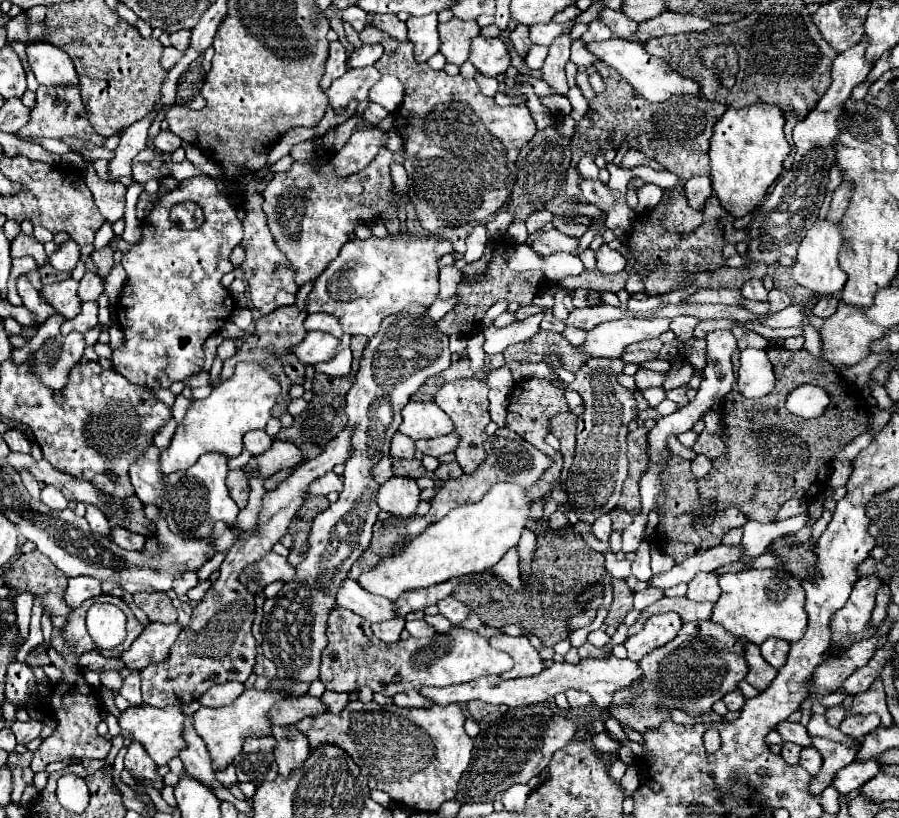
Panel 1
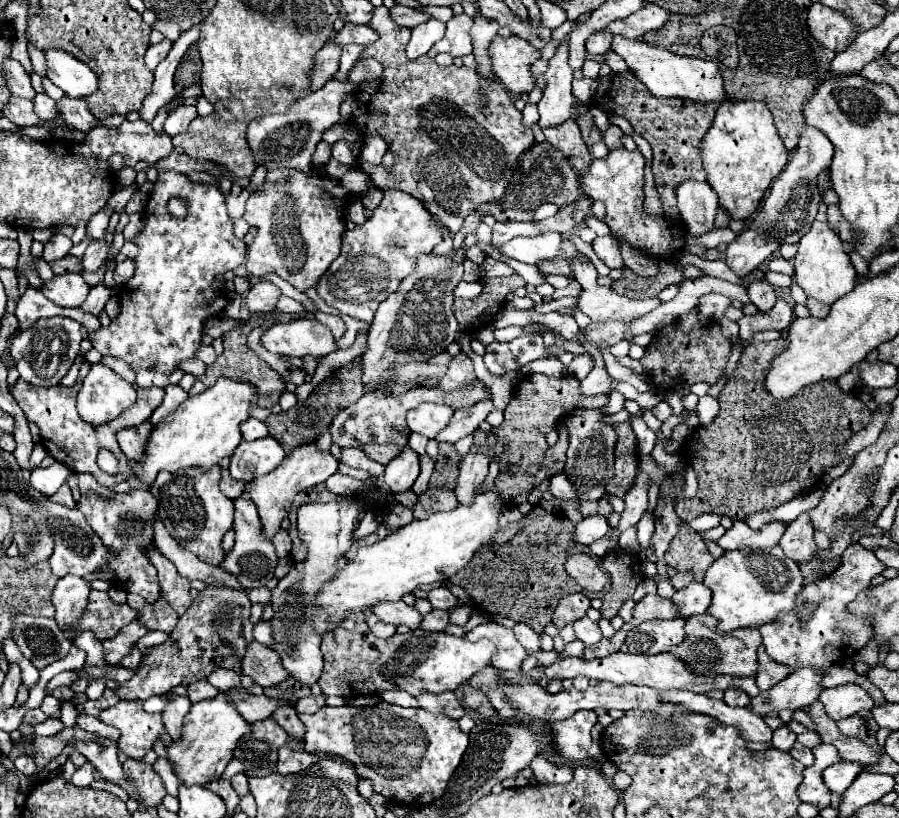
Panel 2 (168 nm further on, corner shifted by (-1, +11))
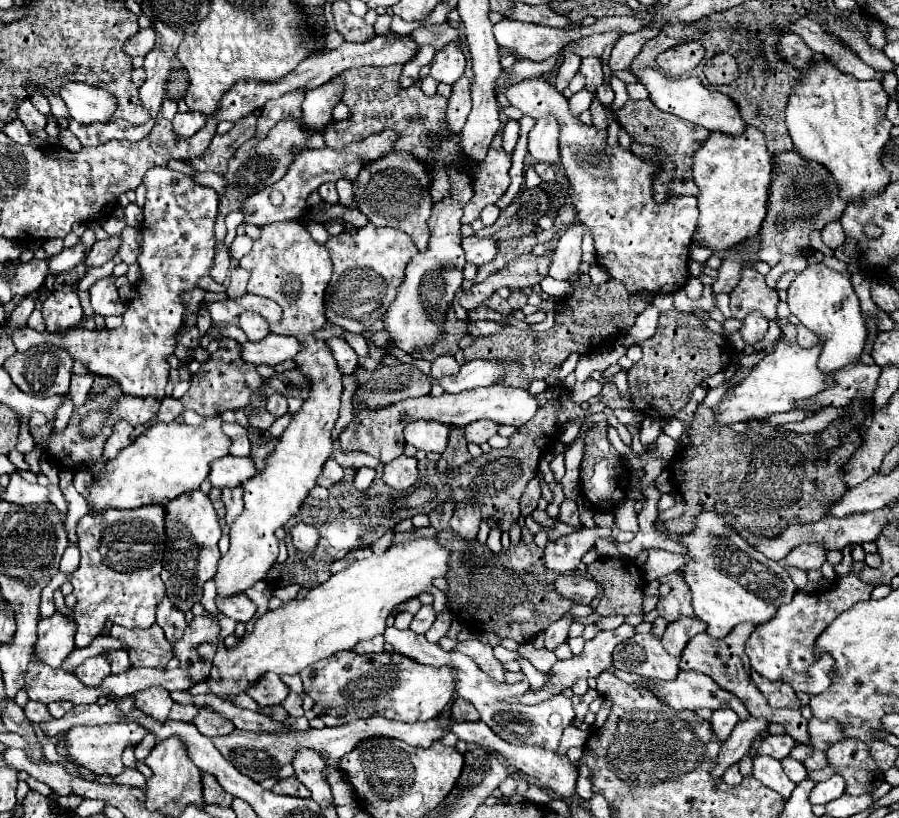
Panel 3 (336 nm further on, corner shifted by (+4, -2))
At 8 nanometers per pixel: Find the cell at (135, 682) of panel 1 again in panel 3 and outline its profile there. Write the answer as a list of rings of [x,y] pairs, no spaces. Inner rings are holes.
[[[113,649],[113,651],[107,651],[105,655],[109,657],[111,673],[113,673],[113,675],[119,675],[119,673],[123,673],[123,671],[127,671],[127,669],[131,667],[125,649]]]

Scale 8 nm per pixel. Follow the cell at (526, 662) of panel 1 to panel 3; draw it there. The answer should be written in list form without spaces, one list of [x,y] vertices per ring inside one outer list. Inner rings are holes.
[[[471,639],[471,641],[461,641],[453,647],[453,651],[459,651],[459,653],[465,653],[467,657],[471,657],[477,667],[487,673],[491,679],[495,681],[503,681],[505,677],[505,671],[503,671],[503,665],[493,657],[493,647],[489,643],[483,643],[479,639]]]

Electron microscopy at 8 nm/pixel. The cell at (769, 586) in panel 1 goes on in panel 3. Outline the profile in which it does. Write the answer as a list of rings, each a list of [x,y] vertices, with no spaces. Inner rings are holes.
[[[703,511],[695,519],[695,527],[679,541],[687,549],[687,561],[679,573],[691,589],[691,605],[695,617],[707,625],[707,633],[715,639],[723,639],[735,625],[751,621],[755,625],[773,619],[781,603],[791,603],[795,585],[787,571],[751,547],[741,535],[731,529],[723,515]]]

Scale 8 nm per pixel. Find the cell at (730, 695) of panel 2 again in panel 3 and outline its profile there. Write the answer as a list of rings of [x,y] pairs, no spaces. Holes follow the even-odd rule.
[[[721,709],[721,711],[713,713],[713,717],[711,717],[711,729],[713,729],[713,733],[717,735],[719,741],[725,741],[731,735],[731,731],[735,729],[737,721],[739,721],[739,717],[735,715],[735,711]]]

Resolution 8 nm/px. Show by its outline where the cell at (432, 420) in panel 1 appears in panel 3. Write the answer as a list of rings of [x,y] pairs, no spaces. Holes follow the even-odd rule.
[[[419,419],[419,421],[411,421],[405,427],[405,441],[425,453],[429,451],[443,453],[447,449],[447,437],[449,437],[449,427],[435,421]]]

